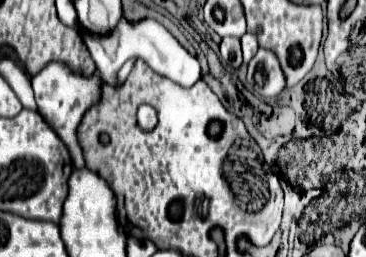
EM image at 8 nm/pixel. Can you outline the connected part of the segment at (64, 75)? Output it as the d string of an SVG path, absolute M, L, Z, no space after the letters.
M49 63L31 81L33 81L35 101L37 101L39 113L43 115L45 121L49 121L49 125L57 131L57 135L67 145L71 159L73 159L73 165L77 169L83 169L85 161L83 161L83 153L81 153L81 147L77 143L75 131L77 131L77 125L81 123L81 117L85 115L85 111L91 105L95 105L95 101L99 101L99 89L101 89L99 73L95 73L93 77L81 77L81 75L73 73L71 69L67 69L67 65L63 65L63 63Z

